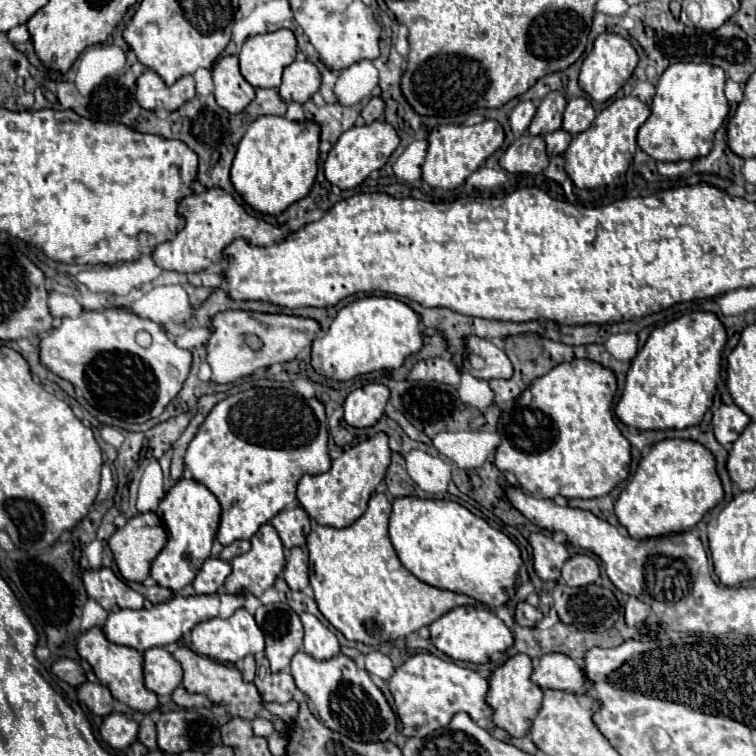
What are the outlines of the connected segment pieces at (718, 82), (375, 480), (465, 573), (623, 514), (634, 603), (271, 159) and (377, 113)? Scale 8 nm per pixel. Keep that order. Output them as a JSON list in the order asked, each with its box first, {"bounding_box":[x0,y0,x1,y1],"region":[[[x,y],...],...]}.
[{"bounding_box":[637,63,729,161],"region":[[[675,63],[659,79],[657,93],[651,103],[651,115],[637,133],[637,145],[655,161],[697,159],[711,151],[713,135],[729,113],[723,93],[725,71],[711,65]]]},{"bounding_box":[297,433,391,527],"region":[[[377,433],[355,447],[347,447],[341,457],[333,459],[329,471],[319,475],[303,475],[303,479],[297,485],[297,499],[301,507],[309,513],[309,517],[329,527],[347,527],[355,519],[359,519],[367,509],[371,493],[383,481],[385,471],[389,467],[391,449],[387,441],[387,433]]]},{"bounding_box":[389,499,523,607],"region":[[[395,499],[389,535],[401,563],[433,587],[465,593],[487,607],[507,605],[515,595],[517,571],[523,565],[519,547],[499,529],[493,529],[455,501]]]},{"bounding_box":[615,439,725,539],"region":[[[663,439],[641,459],[635,475],[615,501],[615,515],[633,539],[651,539],[695,527],[725,491],[713,453],[691,439]]]},{"bounding_box":[625,597,651,627],"region":[[[629,597],[627,605],[625,605],[625,623],[627,623],[629,627],[633,627],[635,623],[645,621],[647,615],[649,615],[649,611],[651,611],[649,605],[641,603],[637,597]]]},{"bounding_box":[231,115,319,215],"region":[[[263,115],[249,125],[237,147],[231,183],[255,211],[279,215],[309,193],[317,175],[317,159],[319,125],[315,121],[287,121],[277,115]]]},{"bounding_box":[361,97,385,123],"region":[[[373,97],[373,99],[363,107],[361,115],[363,115],[365,123],[373,123],[373,121],[377,121],[377,119],[383,117],[383,111],[385,111],[383,99],[381,99],[381,97]]]}]

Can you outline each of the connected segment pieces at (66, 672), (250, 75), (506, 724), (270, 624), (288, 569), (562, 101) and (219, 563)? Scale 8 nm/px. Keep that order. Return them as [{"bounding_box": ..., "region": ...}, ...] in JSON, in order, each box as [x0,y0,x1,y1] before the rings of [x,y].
[{"bounding_box":[51,657,85,687],"region":[[[67,657],[55,661],[53,667],[51,667],[51,671],[53,671],[59,679],[67,681],[67,683],[73,685],[73,687],[77,687],[77,685],[81,685],[81,683],[85,681],[85,675],[83,675],[83,669],[79,667],[79,663],[73,661],[73,659],[67,659]]]},{"bounding_box":[239,29,297,87],"region":[[[277,29],[249,37],[239,53],[239,65],[243,77],[253,87],[281,85],[281,73],[295,61],[297,39],[291,29]]]},{"bounding_box":[487,653,543,737],"region":[[[523,653],[509,657],[501,667],[497,667],[489,675],[489,691],[487,691],[487,705],[493,709],[493,723],[505,729],[511,737],[523,737],[529,733],[529,725],[537,715],[543,699],[543,689],[531,683],[529,675],[533,671],[531,659]]]},{"bounding_box":[255,603,303,671],"region":[[[277,603],[261,607],[255,613],[255,621],[265,635],[265,655],[271,663],[271,671],[283,671],[303,643],[299,615],[289,605]]]},{"bounding_box":[283,547,309,591],"region":[[[293,547],[287,551],[287,563],[283,569],[283,577],[291,589],[301,591],[309,585],[309,557],[303,547]]]},{"bounding_box":[529,91,567,135],"region":[[[559,91],[549,93],[549,95],[541,101],[541,105],[537,107],[537,113],[535,113],[533,121],[531,121],[529,133],[531,133],[531,135],[547,135],[547,133],[551,133],[551,131],[561,129],[565,105],[567,105],[567,99],[565,99]]]},{"bounding_box":[193,557,231,595],"region":[[[209,557],[209,559],[203,563],[203,567],[199,569],[199,573],[197,573],[195,581],[193,581],[195,593],[197,593],[197,595],[217,593],[229,573],[231,573],[231,565],[229,565],[227,561],[217,559],[217,557]]]}]

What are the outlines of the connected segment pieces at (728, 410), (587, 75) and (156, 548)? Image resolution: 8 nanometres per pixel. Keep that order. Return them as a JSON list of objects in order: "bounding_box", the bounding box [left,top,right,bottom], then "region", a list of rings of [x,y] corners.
[{"bounding_box":[713,405,751,445],"region":[[[721,405],[713,413],[713,429],[721,445],[733,443],[749,423],[751,423],[751,417],[743,413],[737,405]]]},{"bounding_box":[579,33,639,103],"region":[[[603,33],[595,39],[591,53],[585,57],[585,61],[581,65],[579,85],[595,101],[603,103],[603,101],[611,99],[627,83],[627,79],[633,75],[633,69],[637,67],[637,61],[639,61],[639,55],[625,37],[621,37],[617,33]]]},{"bounding_box":[109,513,167,583],"region":[[[139,513],[135,517],[131,517],[123,527],[119,527],[111,535],[109,547],[113,551],[113,557],[115,557],[115,563],[119,567],[119,573],[127,581],[143,583],[149,577],[151,561],[157,557],[157,553],[161,551],[165,541],[167,541],[167,533],[165,533],[165,527],[163,527],[159,515],[157,513]]]}]

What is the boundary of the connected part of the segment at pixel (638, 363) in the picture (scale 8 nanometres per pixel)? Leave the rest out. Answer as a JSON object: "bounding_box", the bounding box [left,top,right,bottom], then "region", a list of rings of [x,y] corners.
{"bounding_box":[615,313,727,429],"region":[[[689,313],[663,327],[657,327],[637,357],[631,361],[623,395],[615,407],[621,423],[637,429],[685,429],[697,425],[705,411],[713,405],[717,379],[721,377],[721,349],[727,341],[727,331],[715,313]]]}

